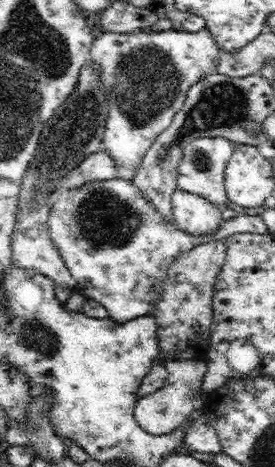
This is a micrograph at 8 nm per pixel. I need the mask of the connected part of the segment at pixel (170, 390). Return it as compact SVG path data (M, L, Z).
M177 359L166 361L164 365L168 371L165 386L153 394L139 398L135 408L135 417L139 427L148 434L157 436L171 434L173 430L179 428L193 410L202 408L206 394L202 391L203 379L207 372L205 361Z

